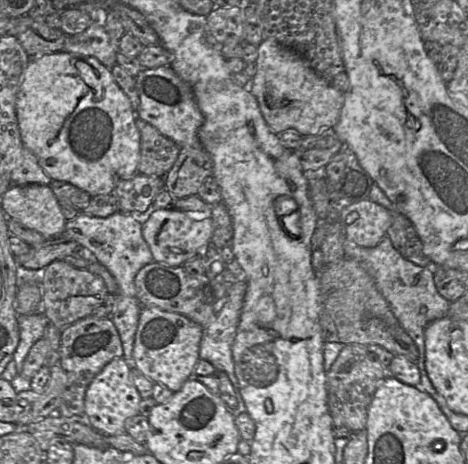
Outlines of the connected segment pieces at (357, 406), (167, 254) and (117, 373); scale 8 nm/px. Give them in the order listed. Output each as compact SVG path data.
M346 344L326 372L326 390L329 412L334 427L345 426L352 432L365 430L368 409L374 393L387 376L387 368L367 356L365 346Z
M159 208L142 224L143 237L151 249L154 261L171 267L182 266L199 256L208 245L212 245L212 218L196 214L179 209Z
M123 357L111 360L95 376L85 394L84 416L96 431L115 436L125 433L125 422L128 418L139 414L142 398L131 378L131 364Z

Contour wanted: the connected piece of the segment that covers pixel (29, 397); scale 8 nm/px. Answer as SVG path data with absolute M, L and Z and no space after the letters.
M57 363L50 372L49 381L43 392L32 389L17 393L16 401L19 405L19 416L16 424L19 427L47 418L53 415L60 405L60 398L66 387L66 374Z

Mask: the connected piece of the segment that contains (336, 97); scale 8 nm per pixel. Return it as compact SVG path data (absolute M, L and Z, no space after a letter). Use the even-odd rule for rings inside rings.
M263 39L257 46L257 51L256 73L252 78L251 92L258 101L267 125L274 133L281 134L296 130L302 136L311 136L336 126L344 104L345 93L322 78L301 54L274 39Z

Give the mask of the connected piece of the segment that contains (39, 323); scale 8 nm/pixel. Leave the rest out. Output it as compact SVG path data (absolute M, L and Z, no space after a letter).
M42 312L18 315L19 343L13 354L17 374L21 374L23 363L31 347L43 337L49 320Z

